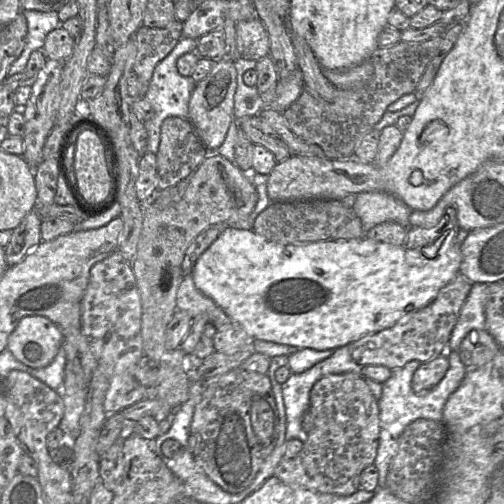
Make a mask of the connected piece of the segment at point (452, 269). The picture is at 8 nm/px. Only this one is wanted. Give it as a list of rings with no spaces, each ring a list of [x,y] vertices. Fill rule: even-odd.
[[[456,221],[447,223],[444,233],[447,238],[438,251],[438,256],[428,259],[423,255],[422,248],[408,249],[405,245],[394,246],[363,237],[361,239],[342,239],[317,241],[306,244],[280,244],[267,240],[257,234],[247,225],[230,225],[225,228],[218,238],[197,259],[192,277],[196,288],[211,298],[234,322],[241,325],[251,339],[275,342],[296,348],[311,348],[319,351],[336,350],[381,330],[390,328],[411,312],[417,311],[430,304],[437,296],[439,290],[452,281],[460,273],[462,261],[461,246],[457,243],[458,226]]]

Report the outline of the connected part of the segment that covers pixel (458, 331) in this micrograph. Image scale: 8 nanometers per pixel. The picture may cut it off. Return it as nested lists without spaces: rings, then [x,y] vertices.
[[[500,282],[473,284],[451,333],[447,351],[458,351],[461,342],[471,330],[486,329],[486,303],[501,285]]]

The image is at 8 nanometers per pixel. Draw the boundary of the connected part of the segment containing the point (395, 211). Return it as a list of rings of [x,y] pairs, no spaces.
[[[372,191],[356,194],[353,210],[363,226],[365,233],[377,224],[392,221],[408,231],[412,210],[399,198],[385,192]]]

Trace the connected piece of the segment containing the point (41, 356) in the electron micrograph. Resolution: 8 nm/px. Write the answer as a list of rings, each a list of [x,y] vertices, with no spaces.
[[[23,317],[8,338],[7,349],[31,368],[49,365],[63,345],[62,330],[49,318]]]

